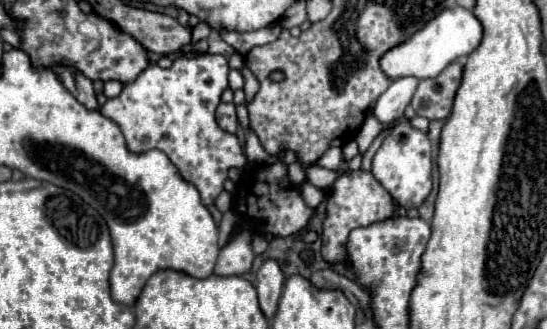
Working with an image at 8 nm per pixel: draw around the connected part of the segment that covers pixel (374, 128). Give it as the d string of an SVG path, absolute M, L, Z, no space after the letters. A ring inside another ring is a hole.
M369 115L369 117L365 119L365 123L361 125L361 129L359 129L357 137L355 137L355 141L359 143L359 151L361 151L361 153L369 149L369 145L371 145L373 139L381 133L381 129L383 129L383 125L381 125L373 115Z

